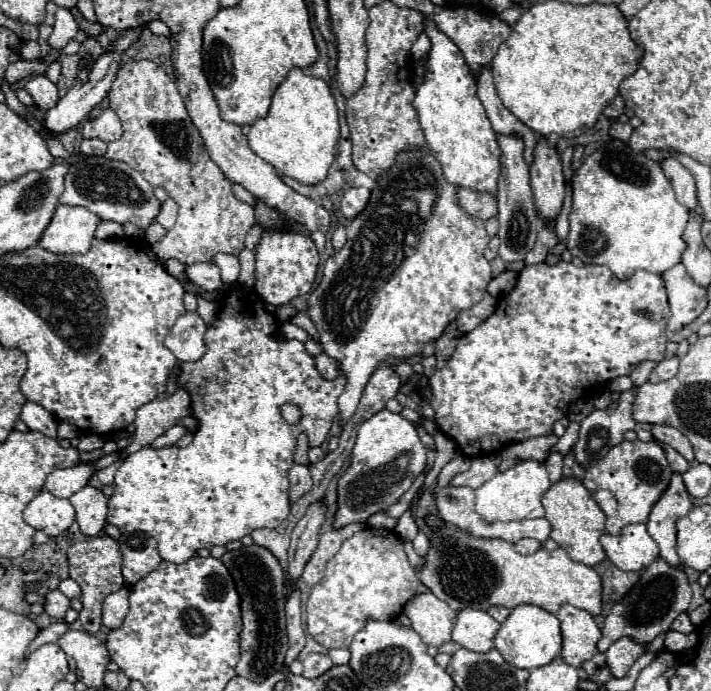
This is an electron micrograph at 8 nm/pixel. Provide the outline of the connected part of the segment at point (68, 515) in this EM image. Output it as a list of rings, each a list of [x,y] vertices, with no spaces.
[[[42,490],[26,508],[24,520],[34,528],[42,530],[48,536],[58,536],[68,530],[74,522],[74,508],[70,500],[56,498],[48,490]]]

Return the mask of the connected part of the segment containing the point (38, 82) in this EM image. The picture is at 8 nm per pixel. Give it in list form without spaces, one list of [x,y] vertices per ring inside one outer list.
[[[44,74],[30,78],[24,88],[30,92],[30,96],[34,98],[34,102],[36,102],[38,106],[42,106],[42,110],[54,108],[54,106],[58,104],[58,100],[60,100],[60,98],[58,98],[58,88],[56,88],[56,84],[50,82]]]

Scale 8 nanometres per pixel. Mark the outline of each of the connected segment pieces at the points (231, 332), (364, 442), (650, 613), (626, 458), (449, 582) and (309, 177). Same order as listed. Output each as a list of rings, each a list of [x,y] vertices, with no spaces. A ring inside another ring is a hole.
[[[238,286],[238,288],[232,288],[222,304],[222,308],[218,310],[216,314],[216,320],[212,324],[208,324],[208,330],[206,330],[206,336],[204,336],[204,342],[206,342],[206,354],[196,360],[196,362],[182,362],[180,364],[180,372],[178,372],[178,388],[186,390],[190,394],[190,406],[192,406],[192,414],[194,418],[198,420],[198,428],[194,432],[194,438],[192,442],[186,446],[186,448],[160,448],[160,450],[152,450],[152,448],[142,448],[134,454],[130,454],[122,466],[118,468],[116,472],[116,480],[114,480],[114,492],[110,496],[110,502],[108,502],[108,524],[116,526],[118,530],[122,532],[146,532],[148,536],[152,536],[156,542],[158,542],[158,552],[160,552],[160,558],[162,560],[168,560],[168,562],[174,562],[174,564],[182,564],[186,560],[190,560],[196,550],[200,548],[206,548],[210,550],[212,546],[216,544],[226,544],[226,542],[232,542],[232,540],[240,540],[242,536],[250,534],[254,528],[276,528],[282,524],[282,520],[290,514],[290,480],[288,480],[288,472],[290,472],[290,466],[294,464],[294,452],[296,452],[296,438],[298,434],[306,432],[308,434],[308,444],[310,448],[314,446],[322,446],[322,442],[326,440],[328,432],[330,432],[330,426],[332,426],[332,420],[338,416],[338,396],[342,394],[342,390],[346,388],[346,376],[338,376],[334,380],[326,380],[320,376],[320,372],[316,370],[316,362],[314,362],[314,356],[310,356],[304,348],[302,342],[298,340],[288,340],[288,338],[282,338],[278,334],[278,320],[274,314],[270,314],[266,310],[266,304],[262,302],[262,298],[258,298],[258,294],[252,290],[252,288],[246,288],[246,286]],[[284,404],[296,404],[302,412],[302,420],[298,424],[288,424],[284,418],[282,418],[282,406]]]
[[[380,410],[358,428],[350,466],[338,478],[338,510],[334,516],[334,528],[340,530],[342,526],[354,522],[366,524],[372,514],[386,512],[392,504],[402,498],[402,494],[412,486],[414,478],[424,468],[426,448],[420,442],[412,422],[408,422],[400,414]],[[402,454],[406,456],[404,462],[400,462]]]
[[[662,558],[654,560],[646,570],[640,572],[640,580],[634,584],[634,588],[618,604],[612,606],[610,614],[604,620],[598,652],[606,654],[610,644],[614,644],[618,638],[630,638],[638,644],[650,644],[656,636],[666,634],[670,630],[672,622],[688,610],[690,600],[692,588],[686,578],[686,572],[682,568],[670,566]]]
[[[624,440],[622,444],[612,446],[604,458],[590,464],[582,482],[606,514],[606,532],[618,534],[626,524],[648,520],[648,514],[660,494],[666,490],[670,476],[672,468],[666,462],[664,450],[656,442]]]
[[[428,514],[424,518],[430,528],[428,540],[430,550],[424,564],[416,570],[420,582],[452,610],[478,608],[488,610],[494,606],[516,608],[520,604],[534,604],[552,614],[558,612],[562,604],[572,604],[590,612],[592,616],[602,610],[602,582],[594,568],[574,562],[562,548],[546,550],[540,548],[536,554],[522,556],[506,540],[476,538],[462,532],[458,526],[442,522],[438,514]]]
[[[300,68],[290,70],[288,78],[278,86],[278,90],[272,96],[268,116],[262,120],[256,120],[248,132],[250,148],[262,160],[272,164],[280,176],[290,176],[302,184],[318,184],[326,178],[330,164],[336,160],[338,138],[340,138],[338,112],[336,112],[336,104],[334,104],[334,96],[330,92],[330,86],[320,78],[312,78],[312,76],[304,74]]]

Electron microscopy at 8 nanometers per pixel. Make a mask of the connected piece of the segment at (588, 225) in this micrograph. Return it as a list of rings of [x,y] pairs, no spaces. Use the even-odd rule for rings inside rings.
[[[610,140],[582,162],[572,178],[572,188],[574,202],[570,212],[570,234],[566,240],[566,248],[572,256],[578,256],[584,264],[608,266],[612,274],[622,280],[630,278],[636,270],[662,274],[680,262],[680,254],[686,248],[682,232],[688,222],[688,208],[676,200],[658,162],[634,152],[622,140]]]

